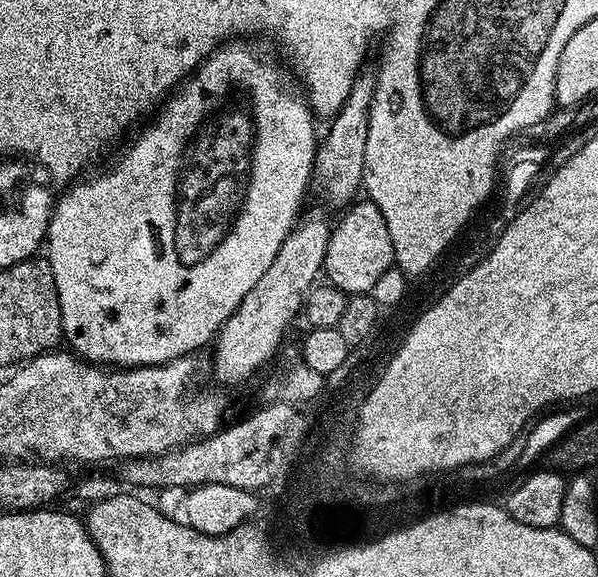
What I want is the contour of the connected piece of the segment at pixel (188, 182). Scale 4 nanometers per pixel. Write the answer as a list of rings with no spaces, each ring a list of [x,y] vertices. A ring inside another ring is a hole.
[[[227,40],[221,46],[202,59],[202,62],[194,69],[194,73],[188,78],[182,79],[180,85],[161,103],[160,109],[153,115],[154,123],[151,126],[143,125],[138,135],[130,142],[130,147],[119,156],[118,162],[114,162],[99,178],[86,178],[75,181],[73,184],[67,185],[66,190],[62,194],[62,199],[55,201],[52,206],[53,213],[50,215],[50,227],[46,229],[46,237],[44,239],[44,257],[50,263],[52,268],[52,276],[56,284],[56,292],[58,293],[58,303],[60,304],[60,316],[62,317],[62,336],[68,343],[69,349],[78,357],[86,359],[87,362],[101,364],[106,368],[133,368],[135,366],[164,366],[167,362],[193,355],[193,350],[198,350],[201,346],[209,347],[215,341],[216,335],[221,330],[222,325],[228,320],[228,316],[232,316],[232,312],[236,312],[236,308],[240,304],[240,300],[244,300],[244,296],[248,296],[248,292],[252,292],[256,280],[260,280],[260,276],[264,276],[264,272],[268,272],[268,267],[272,265],[272,260],[276,260],[276,252],[280,252],[280,244],[284,244],[284,240],[289,236],[291,230],[294,229],[299,221],[300,212],[298,209],[302,206],[302,197],[309,191],[312,186],[312,175],[314,173],[314,152],[316,149],[316,134],[314,138],[314,122],[315,115],[312,113],[305,97],[290,94],[290,82],[286,79],[286,74],[269,58],[266,54],[254,50],[254,46],[250,40]]]

